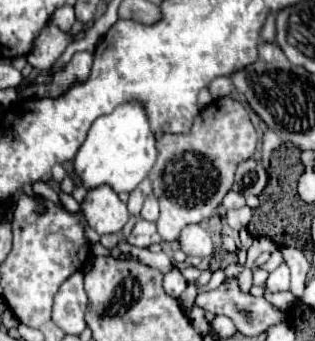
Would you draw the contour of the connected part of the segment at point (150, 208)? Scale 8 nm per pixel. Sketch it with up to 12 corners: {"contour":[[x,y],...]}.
{"contour":[[147,196],[141,218],[155,222],[159,216],[157,198]]}

